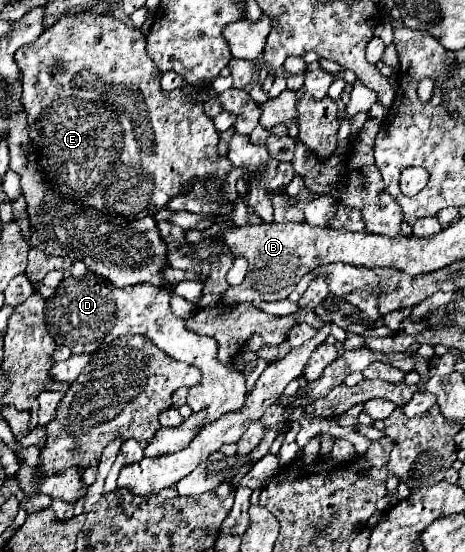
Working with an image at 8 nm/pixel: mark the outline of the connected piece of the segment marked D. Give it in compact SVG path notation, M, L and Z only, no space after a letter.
M86 273L84 277L70 275L62 281L62 285L56 289L56 293L46 301L44 317L46 317L48 333L54 337L54 341L58 345L66 345L72 353L90 353L90 351L100 349L100 345L112 341L116 335L120 337L120 335L128 335L128 333L132 333L132 335L140 333L140 335L146 335L158 349L162 349L172 359L198 367L202 371L202 381L198 385L190 387L188 405L192 407L192 411L200 411L200 409L208 411L204 423L216 421L216 417L222 417L224 413L236 411L244 405L244 395L246 395L244 375L240 371L236 371L232 365L228 367L216 359L218 345L212 337L198 335L198 333L192 333L186 329L186 323L170 311L170 291L168 291L168 299L166 299L166 289L152 289L152 285L136 285L136 287L128 287L128 289L116 289L114 285L108 285L108 281L104 281L102 277L96 277L94 273Z

